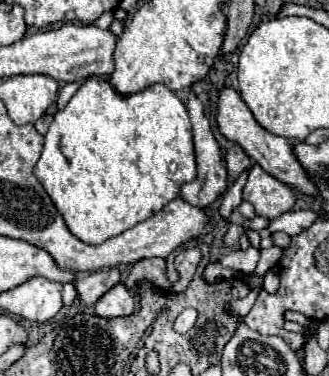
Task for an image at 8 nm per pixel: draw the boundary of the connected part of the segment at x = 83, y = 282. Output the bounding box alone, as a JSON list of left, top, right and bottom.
[74,271,120,305]

